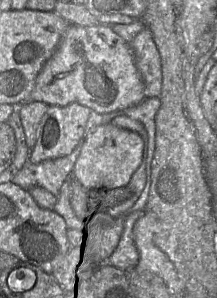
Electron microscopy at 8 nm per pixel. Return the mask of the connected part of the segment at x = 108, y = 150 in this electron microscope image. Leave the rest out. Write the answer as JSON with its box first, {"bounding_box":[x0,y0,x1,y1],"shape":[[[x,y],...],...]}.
{"bounding_box":[71,123,143,187],"shape":[[[106,123],[88,129],[74,151],[71,178],[87,187],[119,187],[126,184],[141,163],[143,138],[133,131]]]}

